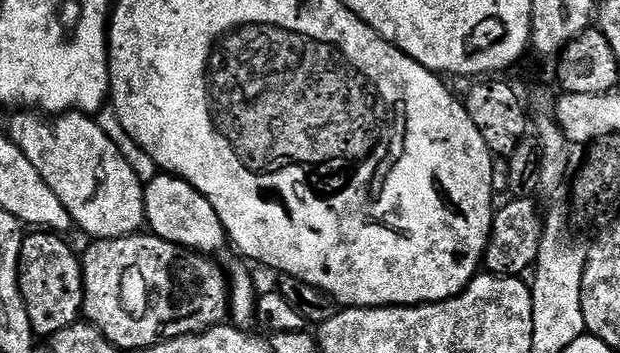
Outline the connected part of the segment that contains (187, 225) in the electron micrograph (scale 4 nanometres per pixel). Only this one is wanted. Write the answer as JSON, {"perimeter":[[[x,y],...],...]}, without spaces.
{"perimeter":[[[158,175],[144,185],[146,195],[146,225],[156,237],[163,237],[185,249],[193,249],[203,255],[215,255],[222,248],[227,248],[228,238],[220,223],[220,215],[212,211],[212,203],[200,195],[187,181],[181,181],[173,175]]]}

